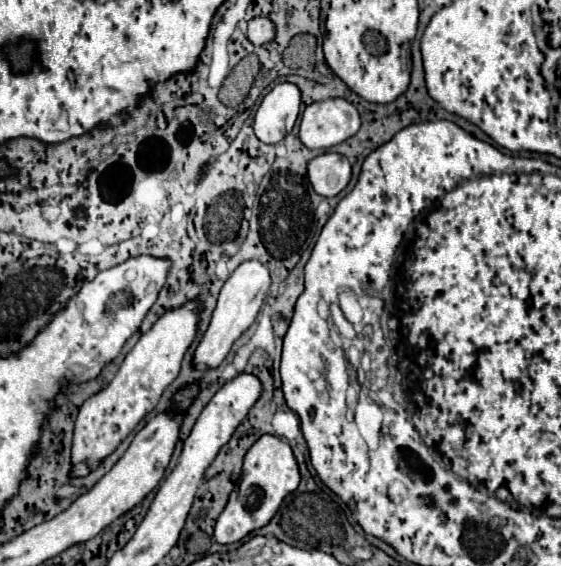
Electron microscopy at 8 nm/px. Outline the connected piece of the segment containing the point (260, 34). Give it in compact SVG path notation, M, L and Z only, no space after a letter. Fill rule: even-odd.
M253 18L247 24L247 38L255 46L261 46L265 42L271 42L275 36L275 26L269 18Z

